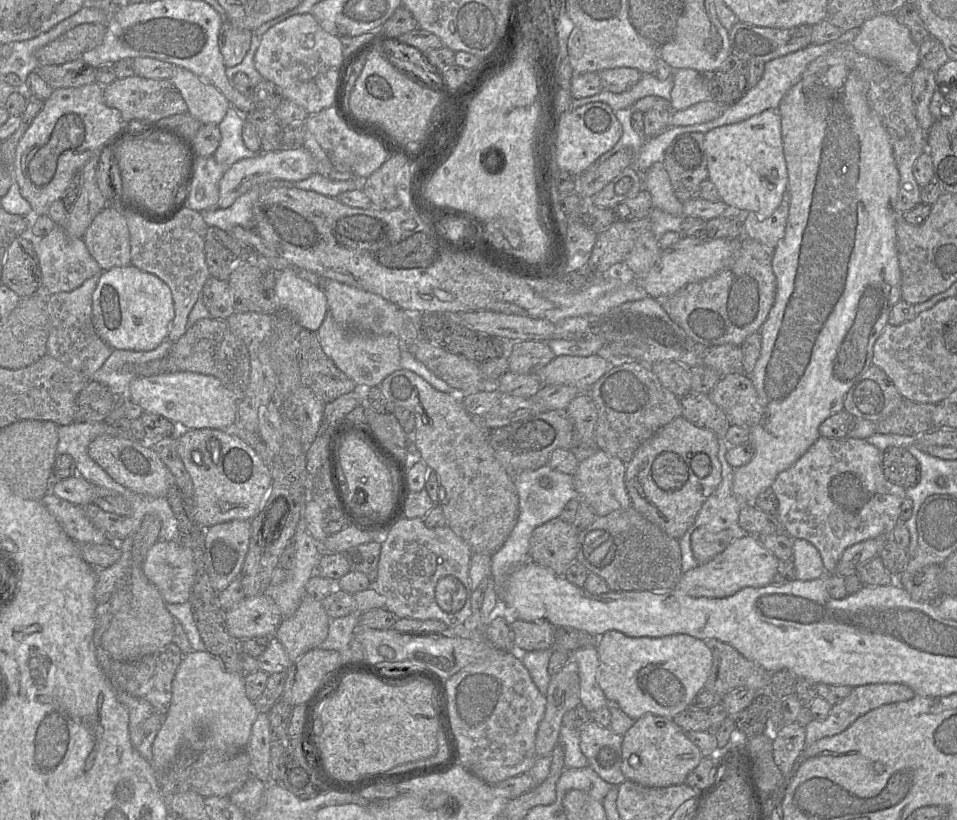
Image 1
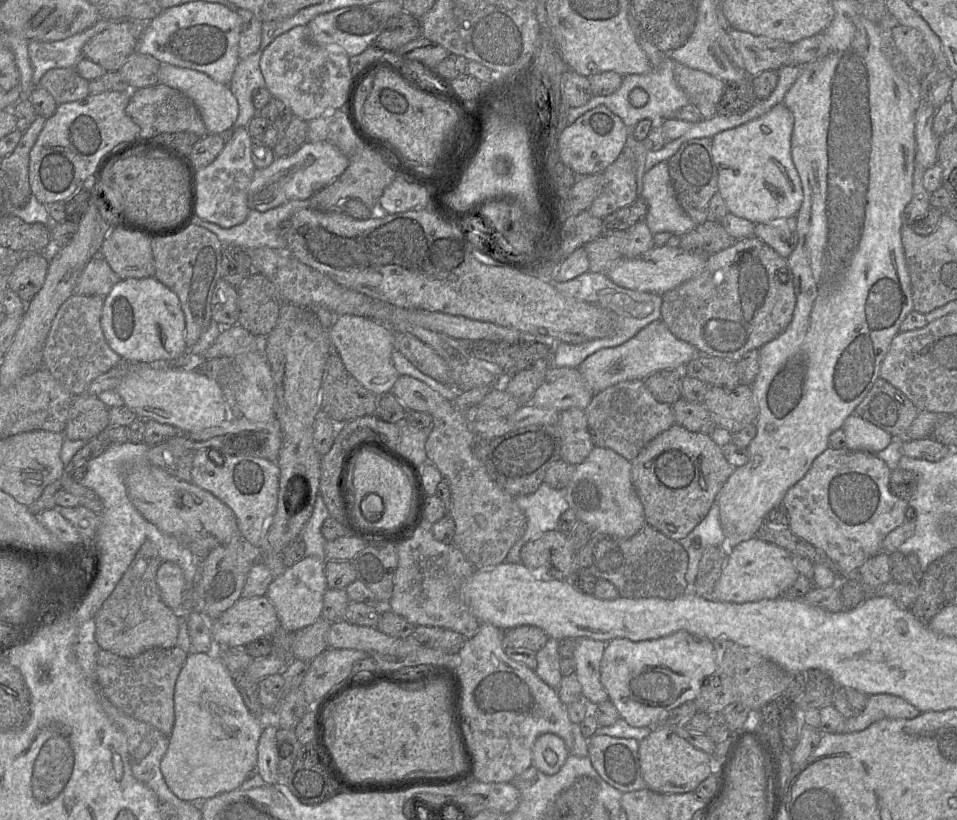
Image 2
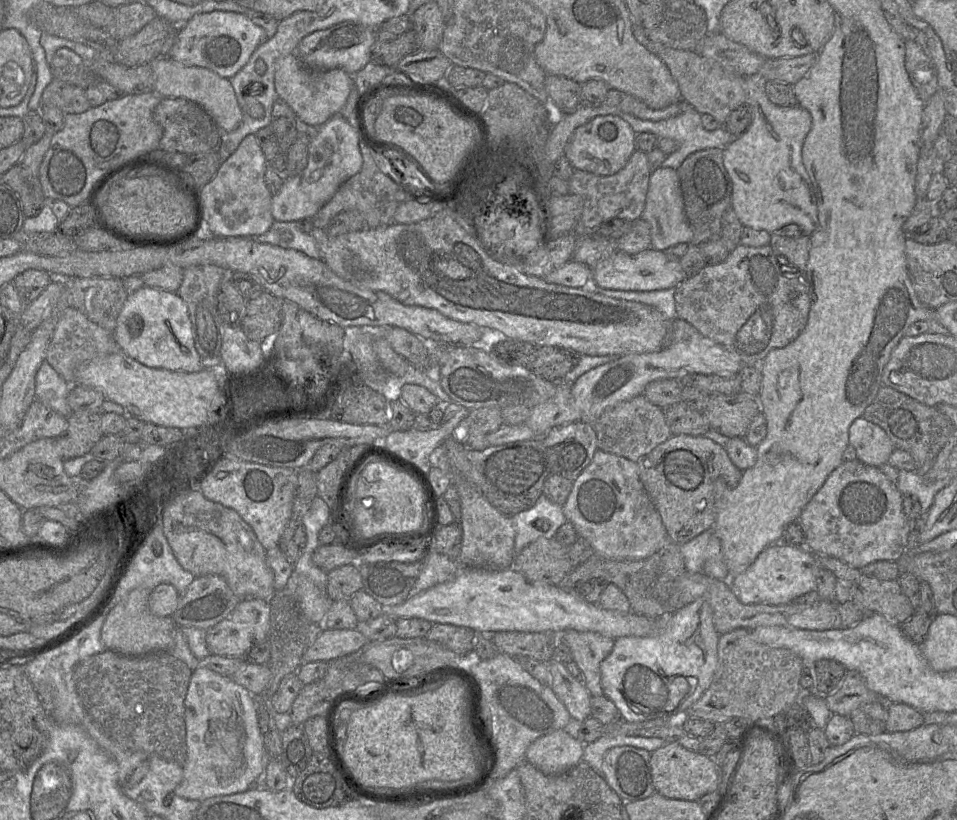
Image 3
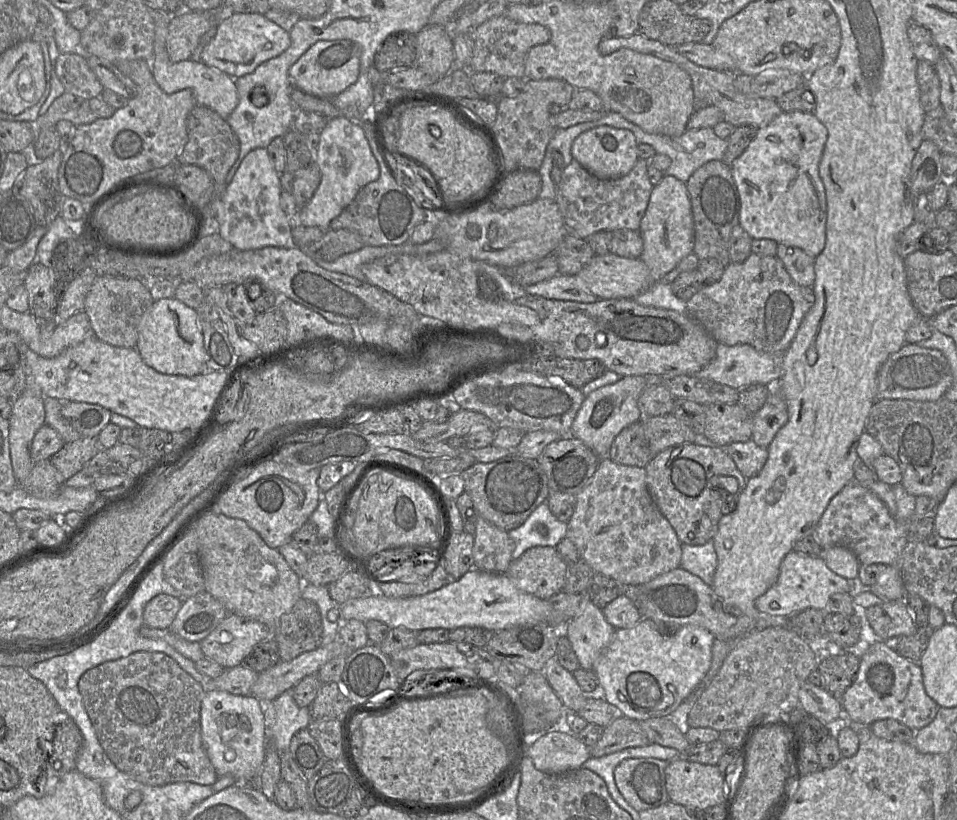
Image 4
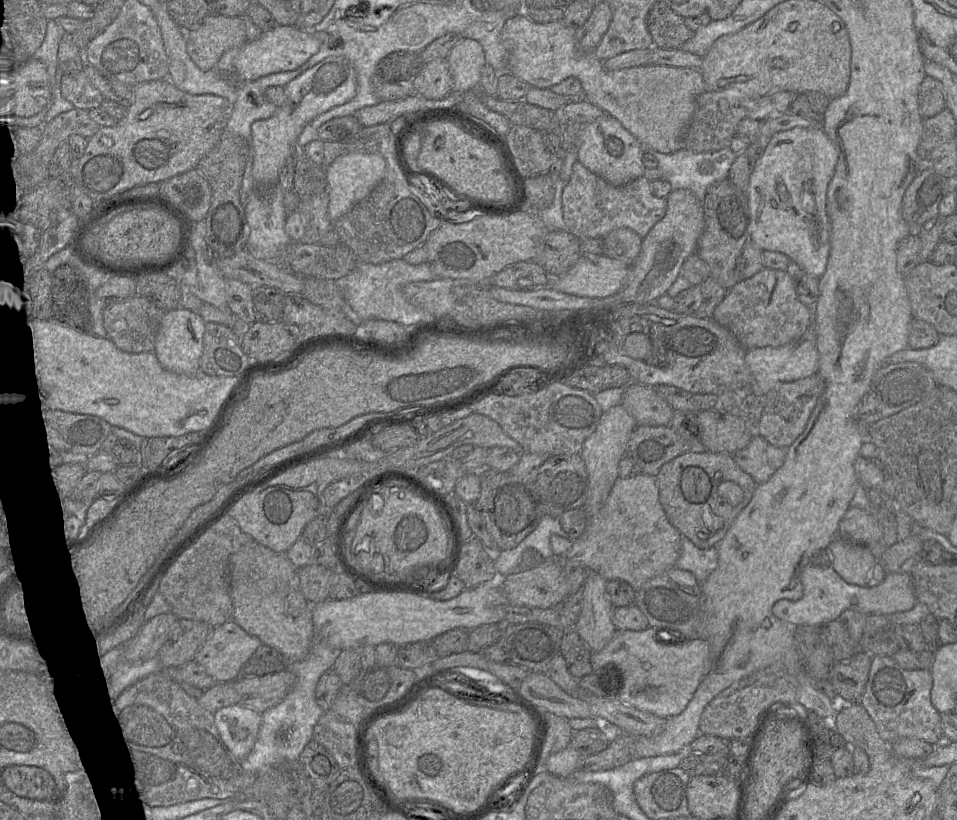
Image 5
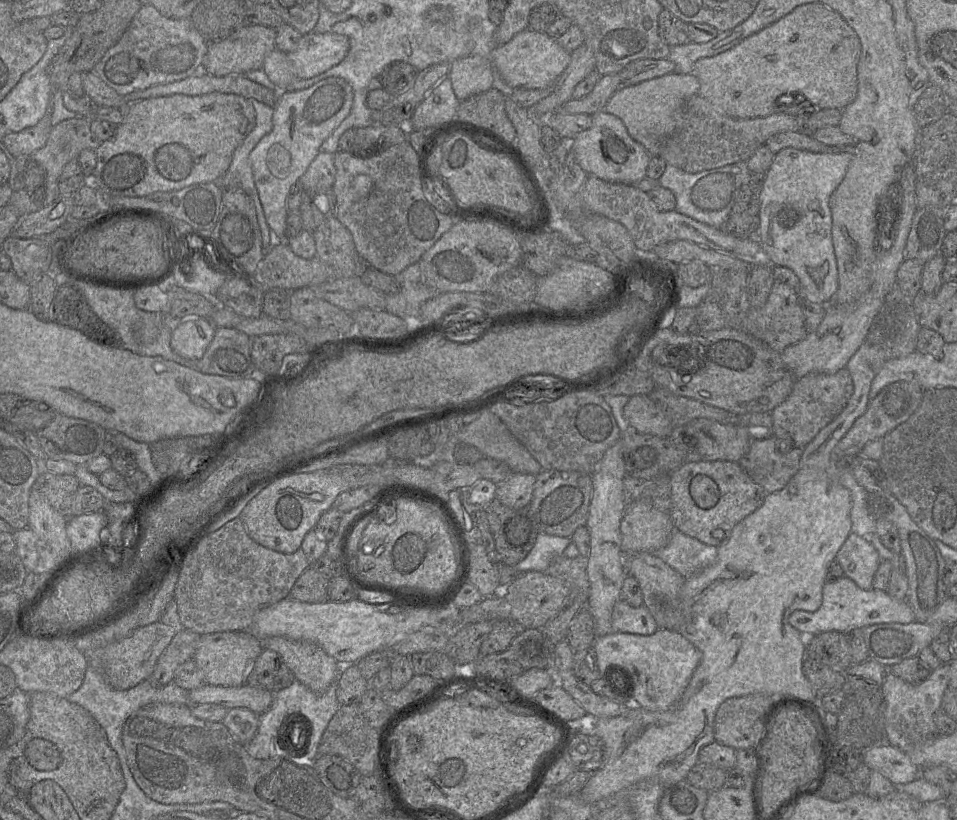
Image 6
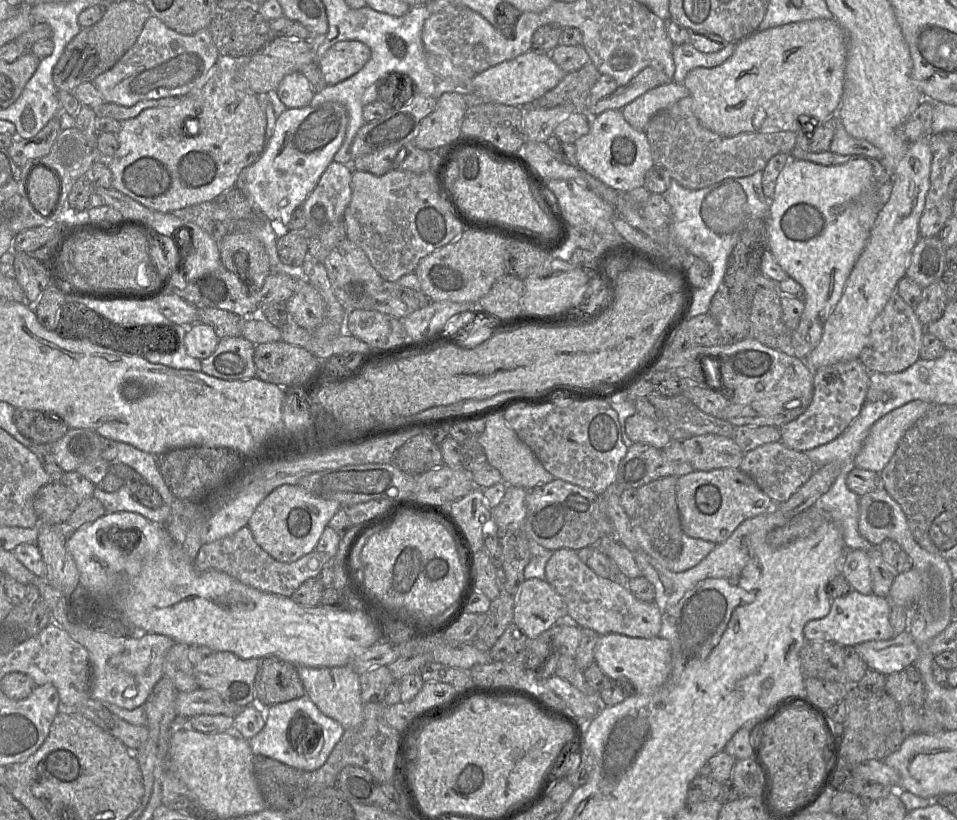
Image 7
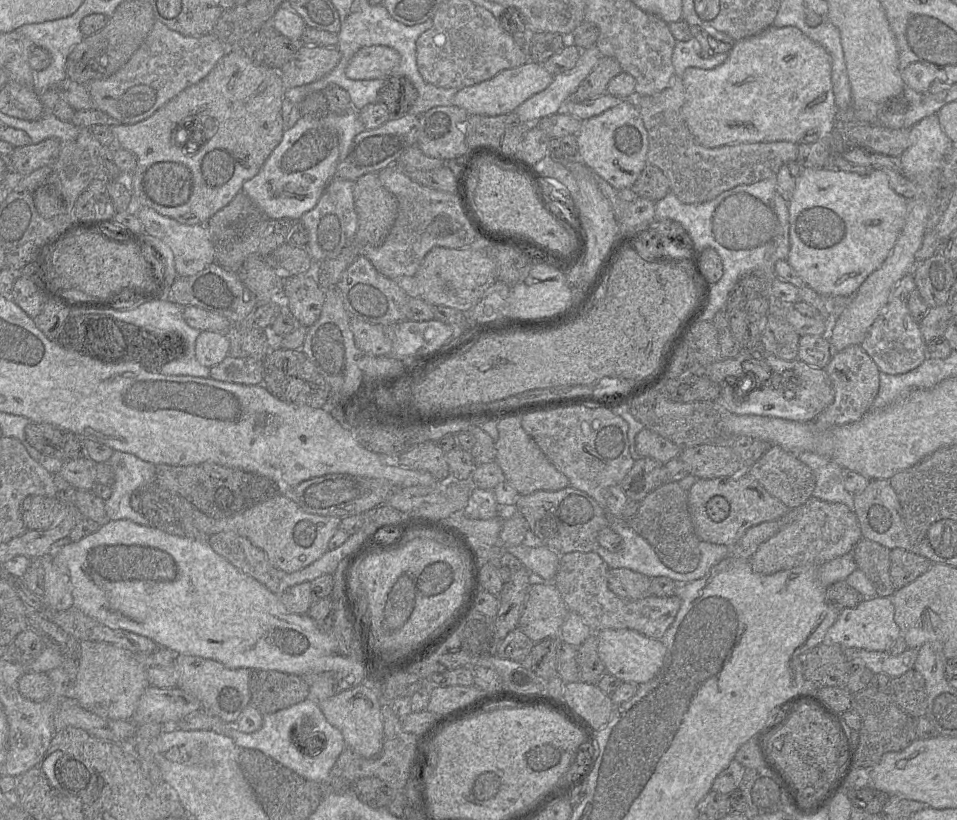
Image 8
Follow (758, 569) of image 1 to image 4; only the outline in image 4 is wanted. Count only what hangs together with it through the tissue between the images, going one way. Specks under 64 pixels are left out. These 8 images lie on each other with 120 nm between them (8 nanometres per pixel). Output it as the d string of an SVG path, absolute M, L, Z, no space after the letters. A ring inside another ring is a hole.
M791 551L781 563L776 583L757 598L755 606L761 613L771 616L790 617L809 608L825 611L827 603L833 594L850 594L851 591L852 583L828 569L823 559Z

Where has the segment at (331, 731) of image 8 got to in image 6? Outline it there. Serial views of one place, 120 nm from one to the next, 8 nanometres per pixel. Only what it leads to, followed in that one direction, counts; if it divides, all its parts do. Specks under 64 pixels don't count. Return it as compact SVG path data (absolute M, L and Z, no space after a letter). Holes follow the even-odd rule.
M296 679L289 687L274 693L271 706L259 715L259 727L246 745L247 753L261 760L283 757L299 765L313 766L322 735L339 707L335 685L323 693L316 693ZM295 744L299 744L296 754Z

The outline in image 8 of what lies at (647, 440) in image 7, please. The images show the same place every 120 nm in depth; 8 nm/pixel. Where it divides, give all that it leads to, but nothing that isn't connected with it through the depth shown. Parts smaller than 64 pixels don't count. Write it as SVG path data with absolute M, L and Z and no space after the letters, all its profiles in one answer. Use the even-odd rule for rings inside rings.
M645 427L636 435L635 447L640 457L651 458L662 464L678 458L682 450L675 443Z

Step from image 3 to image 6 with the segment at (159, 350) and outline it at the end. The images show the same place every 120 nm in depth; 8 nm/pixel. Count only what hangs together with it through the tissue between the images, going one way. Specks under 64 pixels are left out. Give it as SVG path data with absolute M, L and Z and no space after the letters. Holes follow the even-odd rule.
M188 318L174 324L170 345L179 356L200 360L213 340L216 327L207 318Z

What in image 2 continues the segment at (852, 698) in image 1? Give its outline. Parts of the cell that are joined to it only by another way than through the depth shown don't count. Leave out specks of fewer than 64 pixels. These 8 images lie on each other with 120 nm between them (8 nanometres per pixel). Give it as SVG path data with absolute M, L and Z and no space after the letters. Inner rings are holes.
M891 694L869 695L864 710L853 717L846 718L844 733L862 731L881 719L912 719L920 711L905 699Z

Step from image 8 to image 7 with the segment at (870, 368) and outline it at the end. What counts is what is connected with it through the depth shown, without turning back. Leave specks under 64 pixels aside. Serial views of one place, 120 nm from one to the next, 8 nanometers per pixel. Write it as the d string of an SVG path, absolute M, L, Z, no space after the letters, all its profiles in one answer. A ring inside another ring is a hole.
M860 359L814 370L812 401L804 413L780 427L781 442L790 449L806 452L839 437L859 415L870 387L870 375Z

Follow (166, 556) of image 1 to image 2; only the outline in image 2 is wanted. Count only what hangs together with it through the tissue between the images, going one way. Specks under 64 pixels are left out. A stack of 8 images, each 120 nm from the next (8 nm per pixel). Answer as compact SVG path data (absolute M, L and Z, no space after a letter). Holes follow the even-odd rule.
M161 562L156 574L156 584L161 599L171 610L178 608L183 602L185 578L182 569L173 562Z

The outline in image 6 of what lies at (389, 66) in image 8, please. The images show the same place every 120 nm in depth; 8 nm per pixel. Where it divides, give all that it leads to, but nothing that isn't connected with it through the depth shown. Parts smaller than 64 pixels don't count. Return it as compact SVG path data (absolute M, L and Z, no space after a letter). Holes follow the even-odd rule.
M336 33L302 36L298 48L287 54L298 78L310 79L338 65L348 54L348 37Z

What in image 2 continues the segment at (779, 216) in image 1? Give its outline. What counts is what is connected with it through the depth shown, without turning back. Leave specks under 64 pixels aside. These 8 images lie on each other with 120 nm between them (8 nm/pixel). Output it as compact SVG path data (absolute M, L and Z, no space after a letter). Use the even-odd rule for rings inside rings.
M790 217L755 224L754 237L787 259L797 245L796 223L796 217Z

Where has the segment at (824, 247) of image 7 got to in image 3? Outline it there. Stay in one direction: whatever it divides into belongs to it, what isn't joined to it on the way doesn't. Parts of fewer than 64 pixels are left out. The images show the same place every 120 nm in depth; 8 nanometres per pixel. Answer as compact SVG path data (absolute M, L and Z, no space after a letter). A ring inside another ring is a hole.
M746 77L746 90L748 95L748 104L751 106L753 111L753 118L748 130L741 136L733 139L723 149L723 162L724 166L731 178L733 191L732 191L732 204L731 208L734 210L736 216L743 226L751 227L756 230L766 230L770 234L773 234L776 230L790 224L798 225L806 236L810 236L818 226L818 207L817 207L817 196L809 177L809 174L804 166L802 159L802 147L807 134L809 133L812 126L811 114L800 106L783 107L777 106L769 101L763 88L763 83L757 79L757 77Z

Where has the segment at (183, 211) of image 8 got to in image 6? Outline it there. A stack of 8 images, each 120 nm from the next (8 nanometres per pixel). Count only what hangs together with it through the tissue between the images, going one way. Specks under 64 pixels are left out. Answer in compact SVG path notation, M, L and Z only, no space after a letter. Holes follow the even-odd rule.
M212 92L190 96L173 94L126 104L125 117L115 135L96 149L97 164L88 181L101 195L147 196L186 186L216 182L227 172L236 148L254 129L256 113L250 99L232 93Z

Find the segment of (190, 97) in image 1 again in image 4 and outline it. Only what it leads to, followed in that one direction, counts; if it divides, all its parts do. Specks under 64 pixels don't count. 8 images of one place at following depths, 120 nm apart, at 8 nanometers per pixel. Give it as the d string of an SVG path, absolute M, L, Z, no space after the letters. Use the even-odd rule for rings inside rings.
M150 9L150 14L155 25L154 53L151 59L153 76L160 88L167 94L190 89L198 105L205 106L216 111L222 118L227 119L238 105L238 91L233 77L210 67L198 58L174 62L170 59L166 38L170 16L162 10Z

